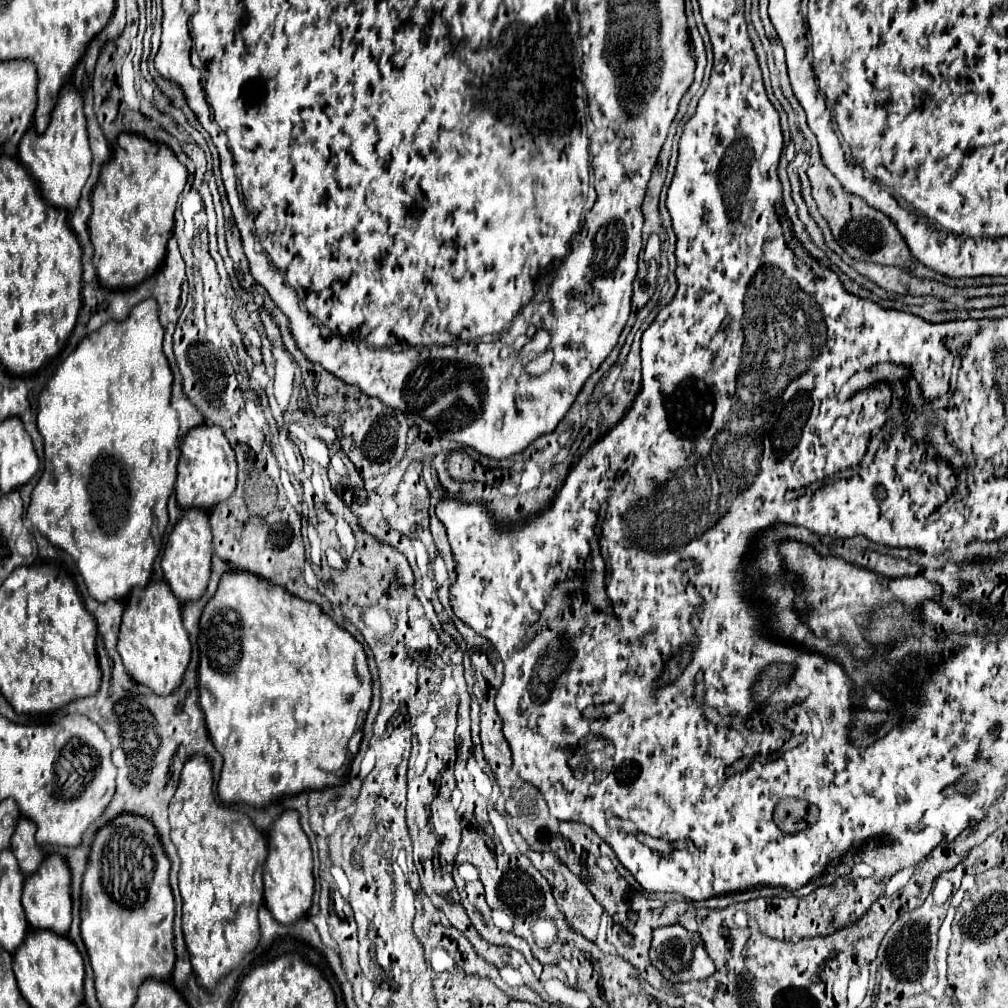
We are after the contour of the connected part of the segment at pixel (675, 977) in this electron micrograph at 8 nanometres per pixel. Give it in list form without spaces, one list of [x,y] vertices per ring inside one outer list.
[[[671,925],[671,927],[661,927],[653,933],[653,943],[651,943],[651,963],[663,973],[663,977],[669,983],[691,983],[691,981],[703,981],[715,975],[715,965],[709,959],[705,945],[701,941],[699,933],[691,933],[683,929],[681,925]]]

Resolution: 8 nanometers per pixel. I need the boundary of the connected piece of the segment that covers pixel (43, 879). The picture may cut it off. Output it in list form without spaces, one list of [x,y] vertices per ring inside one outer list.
[[[49,855],[43,859],[41,867],[29,875],[23,883],[23,907],[25,915],[31,927],[41,927],[49,931],[57,931],[59,935],[65,935],[71,925],[71,891],[69,891],[71,875],[65,859],[61,855]]]

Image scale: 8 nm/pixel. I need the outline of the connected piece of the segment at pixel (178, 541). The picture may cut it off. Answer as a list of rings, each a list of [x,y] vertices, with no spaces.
[[[185,509],[169,535],[161,559],[165,581],[169,583],[173,595],[177,595],[181,603],[199,599],[205,593],[211,573],[211,555],[213,555],[213,545],[211,545],[209,513],[205,509]]]

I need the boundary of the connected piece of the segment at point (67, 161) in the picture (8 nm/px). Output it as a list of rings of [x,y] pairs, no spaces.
[[[65,85],[57,99],[57,105],[51,113],[51,121],[43,133],[27,131],[19,143],[19,159],[29,167],[33,179],[41,183],[41,195],[49,199],[51,205],[63,209],[75,209],[79,193],[91,171],[91,151],[87,143],[85,115],[83,115],[83,97],[73,85]]]

